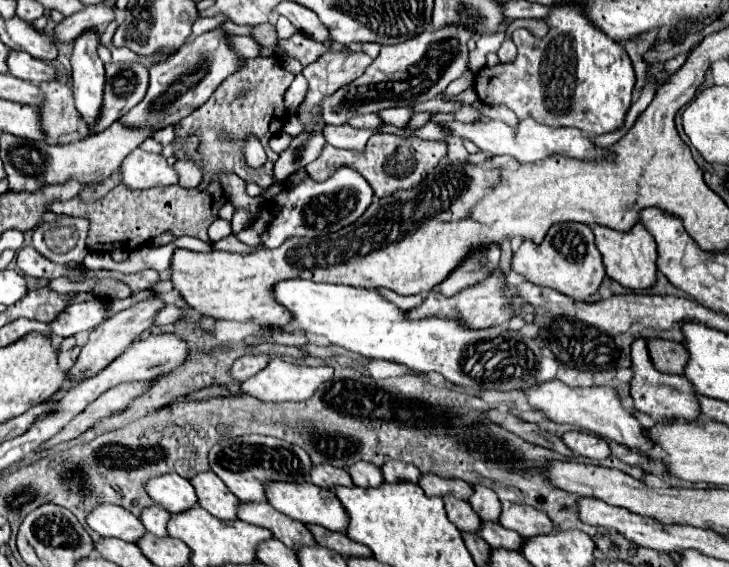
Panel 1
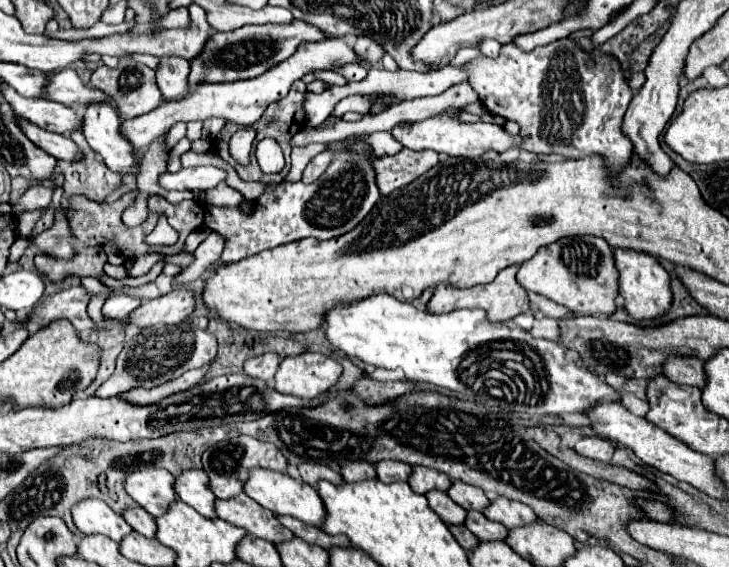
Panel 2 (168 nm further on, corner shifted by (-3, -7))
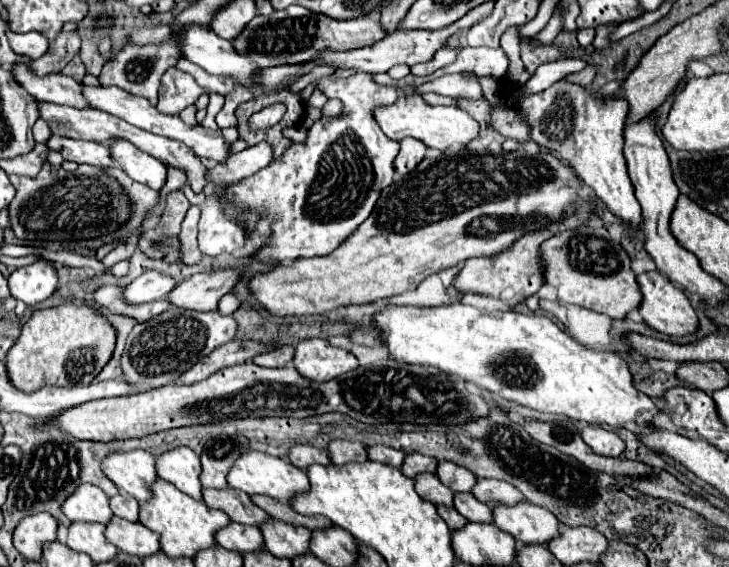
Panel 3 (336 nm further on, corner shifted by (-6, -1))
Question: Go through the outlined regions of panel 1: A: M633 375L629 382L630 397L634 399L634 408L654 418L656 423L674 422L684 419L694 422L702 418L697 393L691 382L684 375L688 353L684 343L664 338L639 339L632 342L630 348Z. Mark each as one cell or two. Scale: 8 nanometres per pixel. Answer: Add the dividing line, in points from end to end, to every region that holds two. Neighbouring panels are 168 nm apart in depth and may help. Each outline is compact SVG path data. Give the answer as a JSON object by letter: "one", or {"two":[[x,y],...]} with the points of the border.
{"A":{"two":[[647,339],[646,346],[651,363],[664,373],[682,375]]}}

